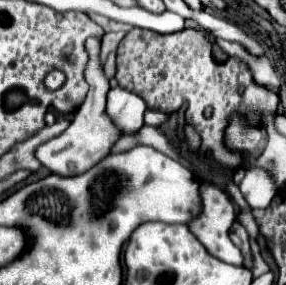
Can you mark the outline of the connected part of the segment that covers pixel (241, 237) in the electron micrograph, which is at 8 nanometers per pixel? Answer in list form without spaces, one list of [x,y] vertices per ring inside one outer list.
[[[236,221],[231,227],[231,239],[233,239],[233,243],[235,243],[235,245],[237,245],[241,251],[243,251],[243,255],[245,255],[245,267],[249,267],[249,269],[251,269],[253,261],[251,261],[249,235],[244,227],[242,227]]]

